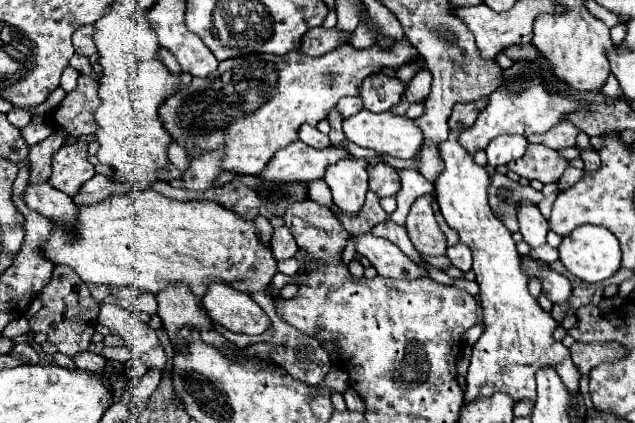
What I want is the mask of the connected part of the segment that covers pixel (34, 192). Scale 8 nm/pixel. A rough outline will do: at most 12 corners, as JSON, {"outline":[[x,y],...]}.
{"outline":[[50,183],[28,185],[30,209],[60,225],[76,223],[72,197]]}

